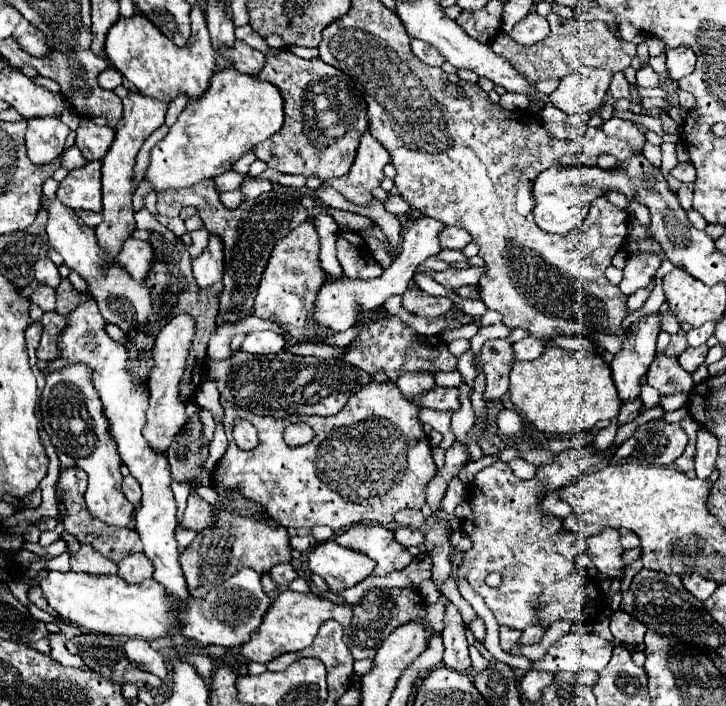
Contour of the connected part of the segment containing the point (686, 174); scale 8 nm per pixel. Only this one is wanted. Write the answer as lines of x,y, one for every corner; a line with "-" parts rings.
685,163
685,165
677,165
671,169
671,175
683,183
689,183
689,181
695,181
695,167
691,163

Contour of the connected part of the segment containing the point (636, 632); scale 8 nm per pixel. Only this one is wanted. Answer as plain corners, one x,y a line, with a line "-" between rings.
615,611
611,615
611,633
623,645
629,645
629,647
641,645
645,631
647,627
643,627
639,621
635,621
635,617
631,617
625,611

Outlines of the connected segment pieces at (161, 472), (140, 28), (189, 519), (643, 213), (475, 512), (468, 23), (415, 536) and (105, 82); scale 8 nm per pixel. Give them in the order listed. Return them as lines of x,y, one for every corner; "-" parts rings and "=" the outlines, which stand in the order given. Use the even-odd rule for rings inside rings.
95,299
79,305
71,315
69,315
69,327
65,333
59,337
61,343
61,357
57,361
47,363
47,373
61,369
63,365
71,363
85,363
93,369
93,383
95,389
101,395
103,409
111,421
111,437
117,443
121,461
129,467
131,475
139,481
143,497
141,497
141,507
135,513
135,529
139,531
139,537
143,541
143,553
147,559
153,563
153,579
159,581
169,595
175,601
183,601
187,597
187,587
183,581
183,571
179,569
179,553
177,553
177,541
175,541
175,499
171,493
171,473
169,473
169,463
165,455
155,453
147,441
143,441
141,429
145,425
145,409
147,409
147,391
141,385
133,383
131,373
125,369
127,367
127,351
121,343
113,341
105,333
105,321
99,313
99,307
95,305
=
193,7
191,27
193,31
187,45
177,47
175,43
169,43
169,39
163,37
163,33
159,33
159,29
151,25
151,21
147,21
147,17
121,17
111,27
111,33
107,33
105,51
115,67
123,73
123,77
129,79
143,95
165,103
175,101
179,95
185,95
187,99
199,99
209,89
209,81
215,69
215,51
211,47
207,21
203,19
201,7
=
191,493
181,525
187,529
193,529
193,531
203,531
203,529
213,527
215,521
217,519
215,519
213,507
209,503
205,503
197,493
=
629,201
629,205
627,205
627,209
641,221
641,225
645,225
647,229
649,229
649,225
651,225
651,221
649,221
649,209
645,207
645,205
641,205
641,203
637,203
637,201
=
591,445
585,449
561,451
553,463
537,467
537,475
531,481
515,477
509,465
495,461
495,465
481,469
467,485
471,515
461,521
461,529
471,539
473,547
465,553
457,573
483,597
499,625
525,629
539,617
549,627
551,621
557,619
577,621
577,617
591,615
583,577
575,569
577,535
561,533
563,521
543,513
539,503
545,499
547,491
569,485
587,467
601,463
607,453
609,449
597,455
-
493,571
501,575
499,587
487,587
485,583
485,577
=
489,1
485,9
475,13
461,13
457,23
463,27
467,35
481,43
491,43
501,31
501,15
503,15
503,1
=
399,527
393,531
395,541
399,541
401,545
421,545
423,543
423,533
417,529
409,529
409,527
=
105,69
101,75
99,75
99,87
103,89
115,89
121,85
121,73
115,71
115,69

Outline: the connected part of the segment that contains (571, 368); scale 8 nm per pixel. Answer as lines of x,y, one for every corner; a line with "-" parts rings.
547,347
545,353
533,361
517,361
511,369
509,385
513,405
539,429
557,437
575,435
581,431
591,431
597,421
615,419
621,407
621,399
611,381
611,369
605,359
589,351
565,351
561,347

